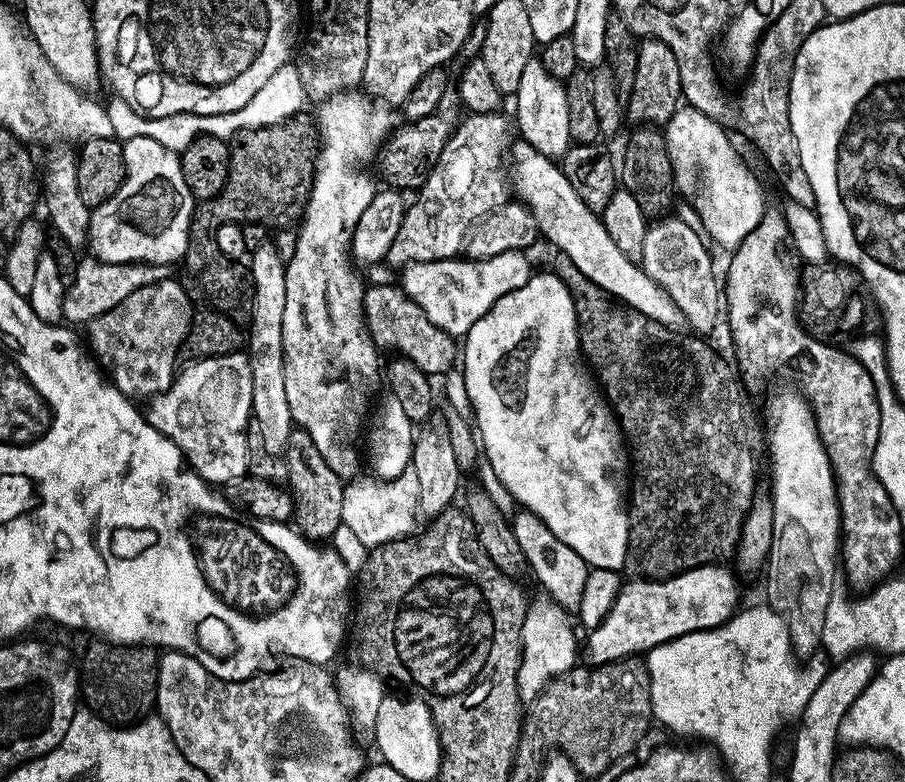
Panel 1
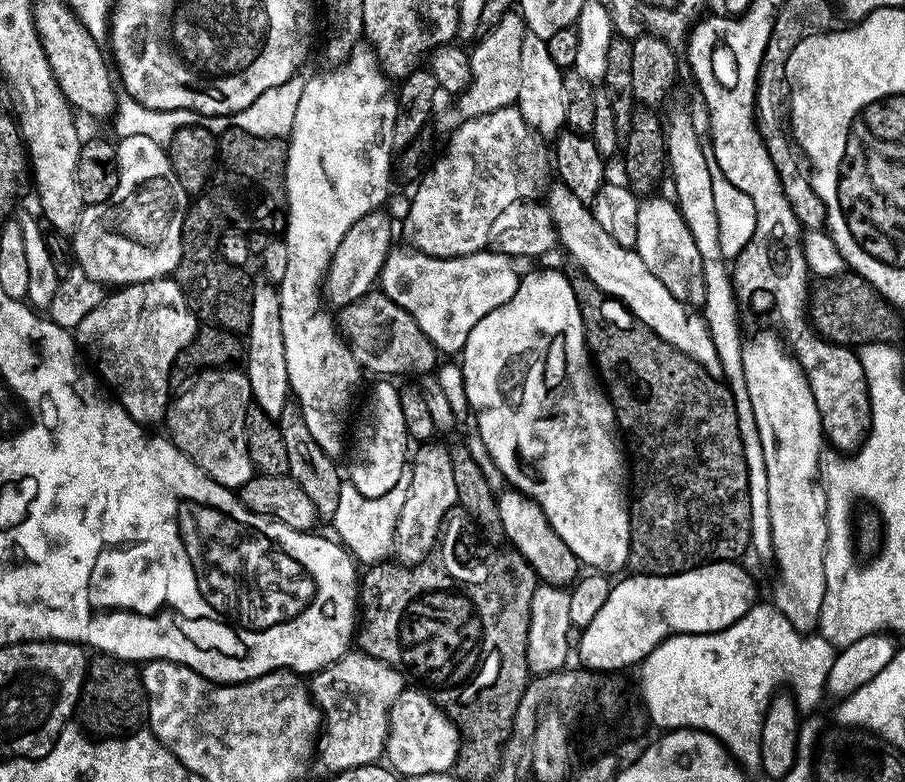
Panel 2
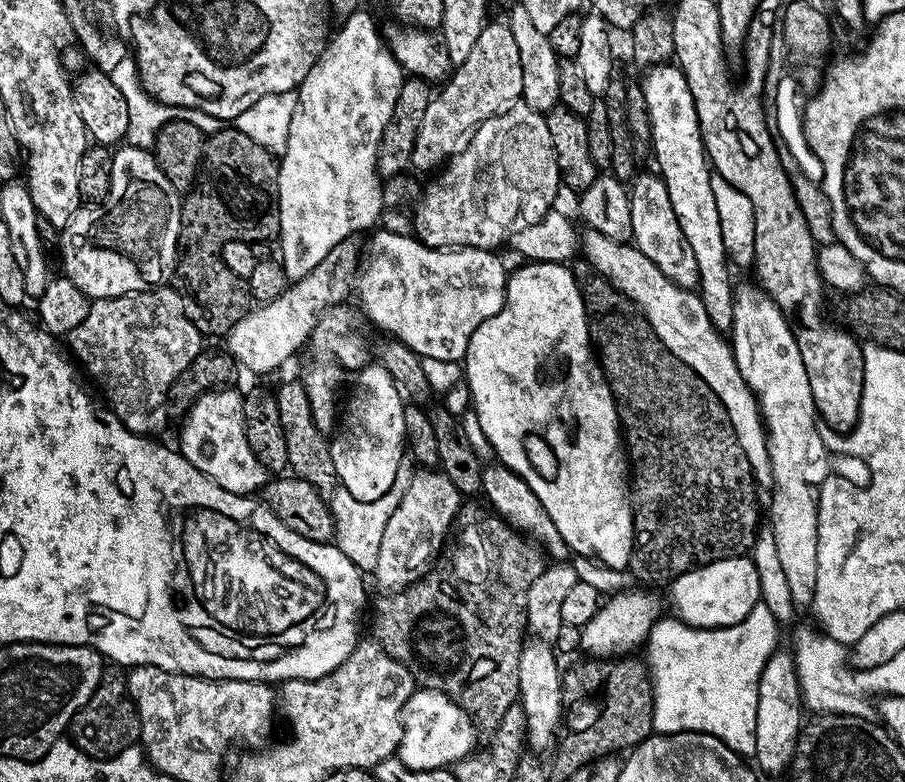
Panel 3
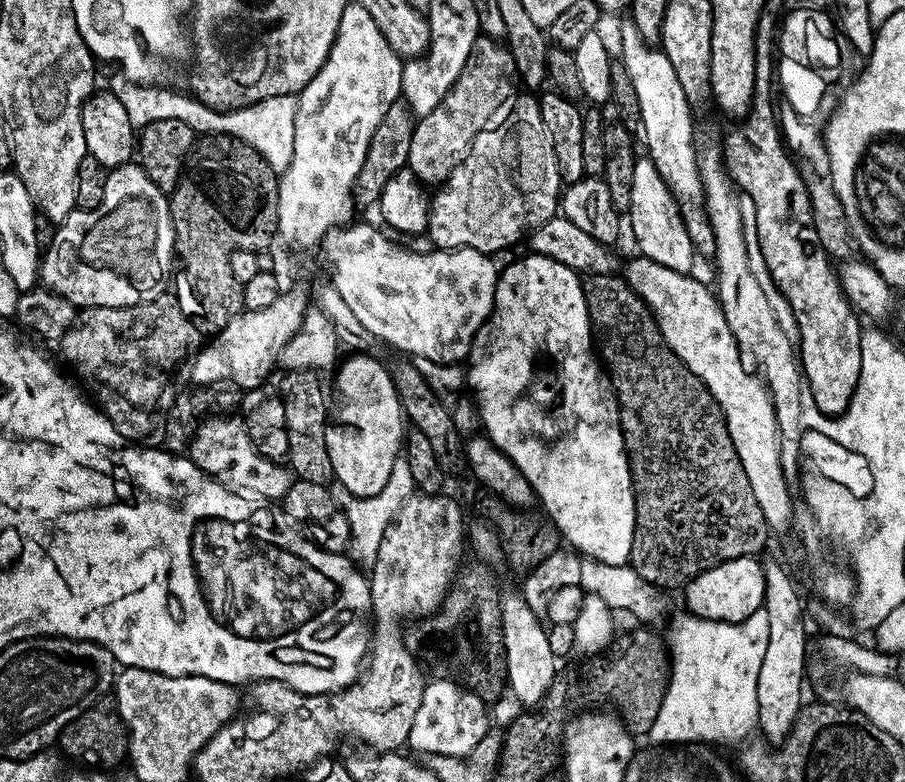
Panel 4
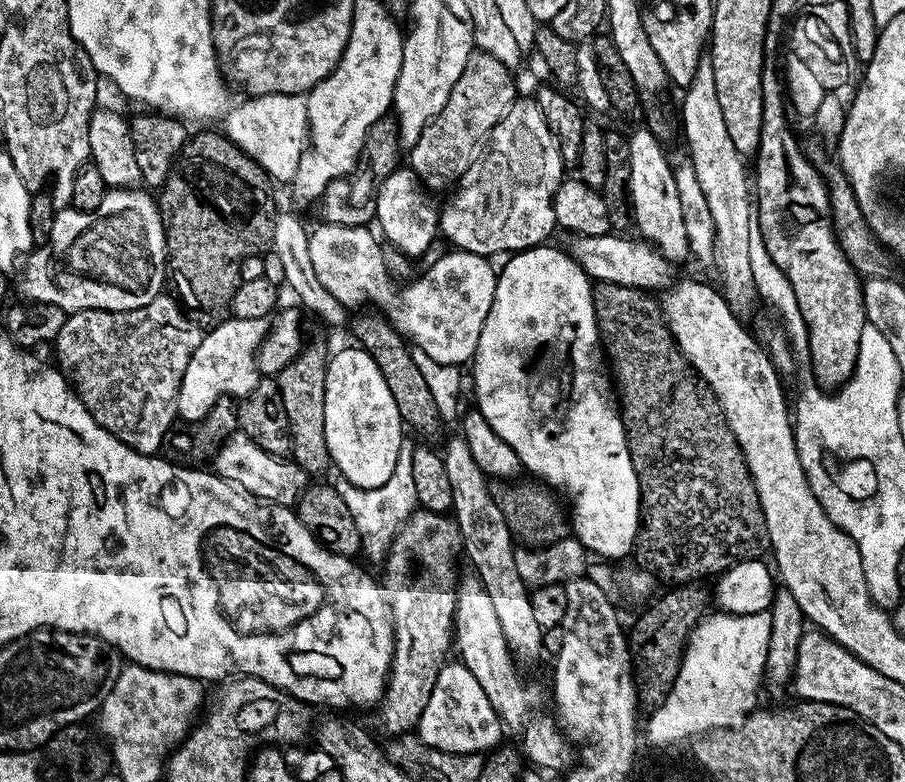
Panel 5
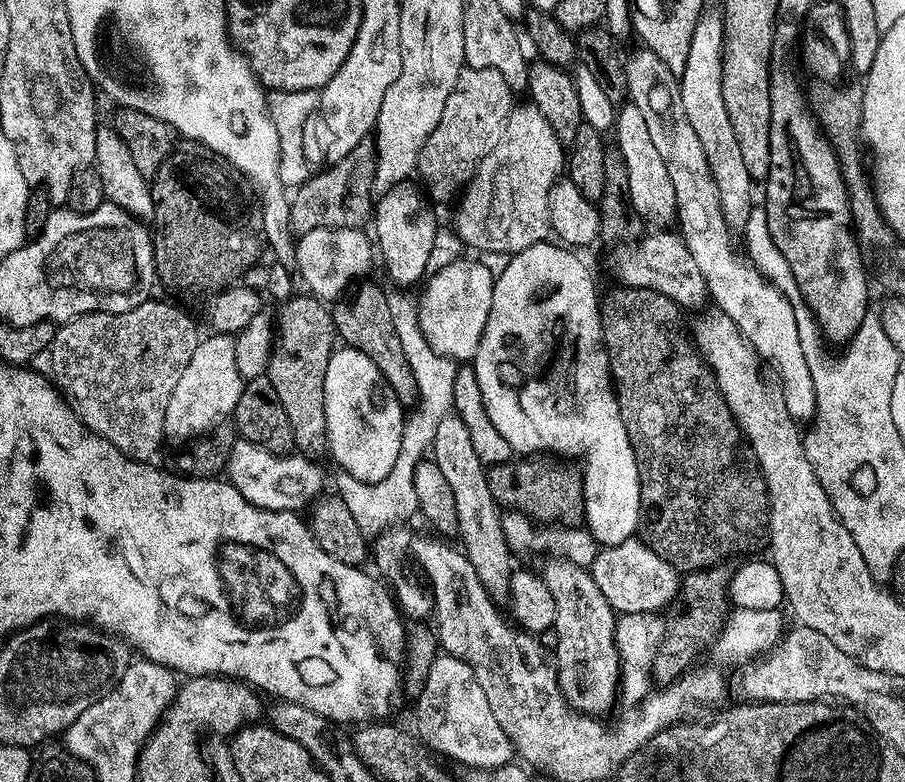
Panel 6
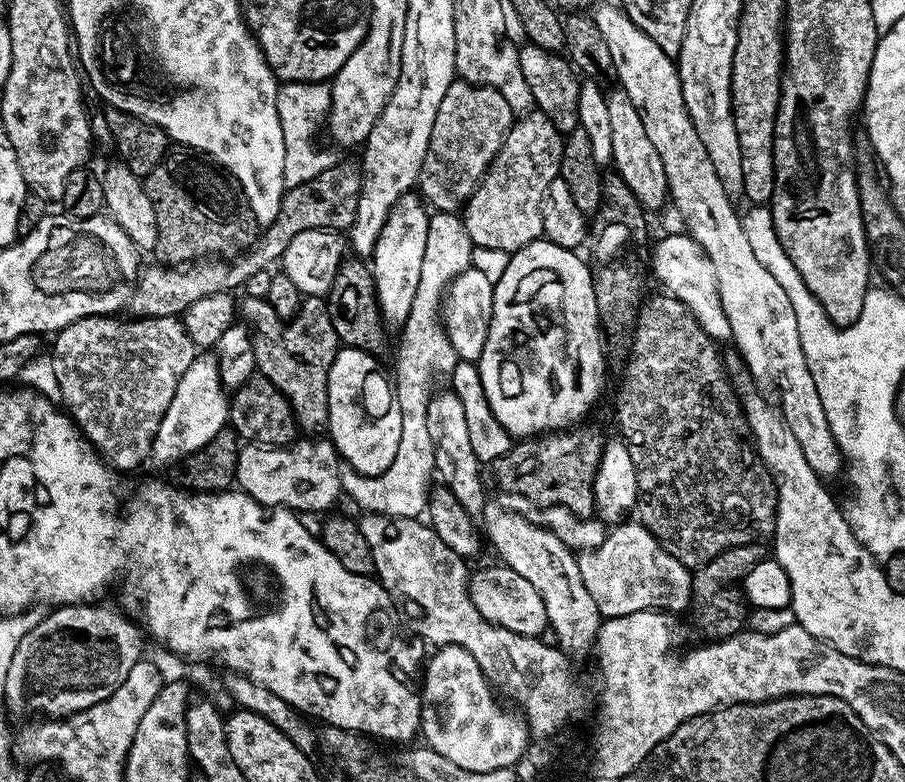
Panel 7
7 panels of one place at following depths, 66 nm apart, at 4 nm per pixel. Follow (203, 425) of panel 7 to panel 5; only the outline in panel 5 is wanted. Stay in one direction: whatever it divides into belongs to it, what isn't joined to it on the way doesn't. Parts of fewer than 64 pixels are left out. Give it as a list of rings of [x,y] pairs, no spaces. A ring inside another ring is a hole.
[[[233,316],[211,327],[200,339],[198,349],[190,356],[186,372],[179,386],[174,405],[175,413],[185,423],[199,423],[208,416],[220,399],[242,398],[260,379],[256,367],[257,349],[268,329],[266,318],[236,318]]]

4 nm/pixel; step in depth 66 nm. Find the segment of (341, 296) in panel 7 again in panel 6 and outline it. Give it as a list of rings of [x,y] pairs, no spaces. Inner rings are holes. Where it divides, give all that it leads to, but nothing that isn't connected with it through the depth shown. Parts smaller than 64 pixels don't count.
[[[368,282],[357,283],[350,294],[331,305],[337,337],[345,345],[362,350],[362,354],[366,354],[366,358],[370,358],[370,362],[378,366],[382,378],[388,383],[390,390],[394,390],[401,405],[415,405],[417,398],[414,372],[410,370],[410,364],[406,362],[406,353],[402,351],[392,304],[378,285],[364,283]]]

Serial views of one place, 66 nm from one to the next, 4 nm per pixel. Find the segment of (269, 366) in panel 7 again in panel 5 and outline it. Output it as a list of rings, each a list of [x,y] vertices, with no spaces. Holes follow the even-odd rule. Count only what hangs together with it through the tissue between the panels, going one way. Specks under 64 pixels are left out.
[[[309,343],[275,377],[276,385],[280,387],[282,394],[282,406],[286,406],[286,418],[290,426],[291,459],[312,478],[319,477],[316,475],[326,471],[332,464],[330,450],[326,446],[326,398],[324,397],[328,358],[329,353],[324,352],[322,345]]]

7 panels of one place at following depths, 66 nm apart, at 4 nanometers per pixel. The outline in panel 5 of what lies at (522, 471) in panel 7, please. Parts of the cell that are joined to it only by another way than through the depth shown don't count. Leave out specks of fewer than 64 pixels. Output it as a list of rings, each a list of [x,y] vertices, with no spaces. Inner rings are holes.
[[[492,478],[488,481],[488,489],[490,498],[494,498],[494,506],[502,510],[502,518],[506,518],[509,530],[521,545],[543,546],[569,539],[569,513],[561,497],[555,491],[550,490],[547,484],[537,482],[532,478],[520,478],[515,482],[508,478]]]

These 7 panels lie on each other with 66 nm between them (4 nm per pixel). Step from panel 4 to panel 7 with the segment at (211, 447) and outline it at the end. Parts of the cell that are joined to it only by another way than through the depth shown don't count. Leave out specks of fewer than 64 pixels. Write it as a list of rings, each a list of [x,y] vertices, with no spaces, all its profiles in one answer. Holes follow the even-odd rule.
[[[300,438],[283,448],[245,443],[236,453],[235,483],[239,491],[245,492],[265,508],[287,508],[297,514],[327,513],[332,510],[327,508],[334,507],[336,499],[342,496],[338,478],[341,463],[335,444],[328,438]]]

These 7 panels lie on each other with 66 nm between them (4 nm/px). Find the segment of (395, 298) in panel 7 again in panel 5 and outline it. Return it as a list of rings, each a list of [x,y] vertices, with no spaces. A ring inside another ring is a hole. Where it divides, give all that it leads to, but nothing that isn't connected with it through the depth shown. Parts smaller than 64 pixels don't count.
[[[398,166],[380,183],[376,195],[375,223],[384,231],[383,239],[393,244],[400,252],[420,258],[430,242],[438,239],[440,213],[438,204],[432,201],[433,193],[425,188],[418,174],[410,166]]]

